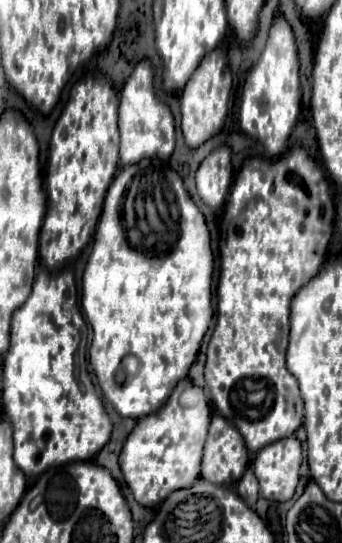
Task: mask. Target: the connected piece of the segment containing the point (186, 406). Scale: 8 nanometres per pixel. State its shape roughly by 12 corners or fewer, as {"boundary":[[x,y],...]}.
{"boundary":[[184,378],[138,420],[120,468],[154,508],[192,486],[210,416]]}

